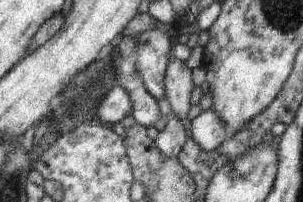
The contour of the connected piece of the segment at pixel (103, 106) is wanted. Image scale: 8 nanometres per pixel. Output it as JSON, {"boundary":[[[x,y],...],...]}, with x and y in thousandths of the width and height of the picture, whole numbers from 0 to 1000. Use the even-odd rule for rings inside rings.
{"boundary":[[[380,421],[347,465],[320,540],[320,599],[356,629],[373,609],[396,609],[413,579],[436,564],[429,460],[399,426]]]}

